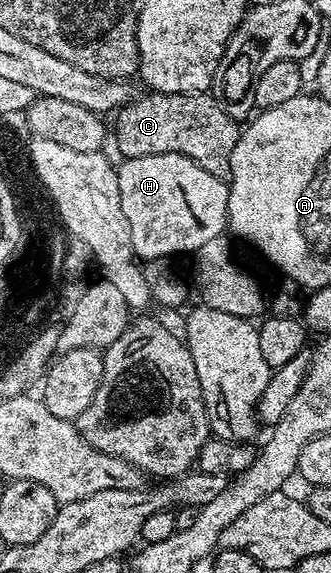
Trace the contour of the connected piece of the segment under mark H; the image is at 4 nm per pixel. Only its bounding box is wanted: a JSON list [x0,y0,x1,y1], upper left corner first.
[117,153,229,261]

